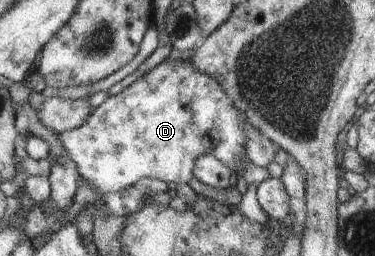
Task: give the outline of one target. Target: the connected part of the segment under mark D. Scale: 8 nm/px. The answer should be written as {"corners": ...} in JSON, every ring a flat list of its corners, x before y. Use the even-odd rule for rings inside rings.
{"corners":[[165,58,156,67,152,68,147,73,143,74,135,82,132,82,127,88,123,89,121,93,109,96,101,105,96,107,89,116,86,122,74,130,64,131,62,134,58,134,61,145,65,148,68,156,77,164,78,172,81,179,85,179,91,187,99,190,103,193,120,192,122,189,132,186,143,178,157,178,163,180,169,187,175,187,176,185,185,185,185,183,191,183,191,173,194,168,195,160,202,155,211,154,216,158,219,158,225,165,228,165,233,171,235,171,235,179,242,181,238,173,238,166,246,157,246,135,244,127,249,124,249,121,244,117,243,112,240,112,229,99,229,96,225,93,224,89,221,89,221,85,213,77,204,73,199,73,197,69,192,66,192,63,188,60,174,60]]}

